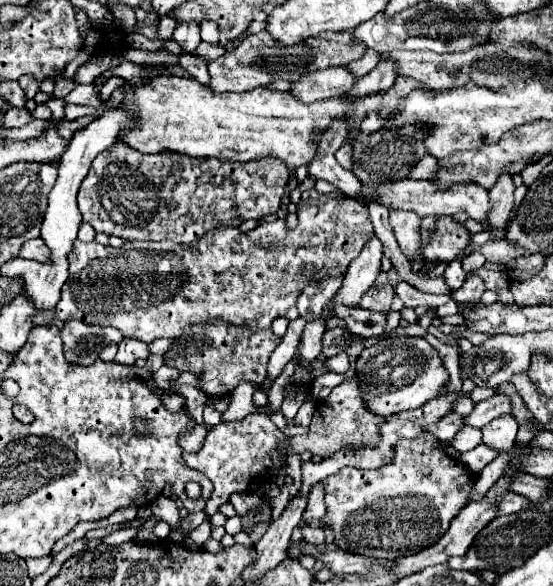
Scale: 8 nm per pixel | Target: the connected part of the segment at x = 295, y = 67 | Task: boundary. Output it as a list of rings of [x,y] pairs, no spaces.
[[[350,29],[344,33],[320,33],[320,37],[308,37],[308,41],[302,41],[300,45],[280,45],[268,37],[268,31],[262,31],[258,35],[244,37],[238,47],[210,63],[210,87],[216,93],[242,93],[260,85],[266,87],[280,79],[298,81],[300,77],[330,65],[350,65],[352,61],[358,61],[364,51],[364,45],[356,45],[356,41],[352,41]]]

